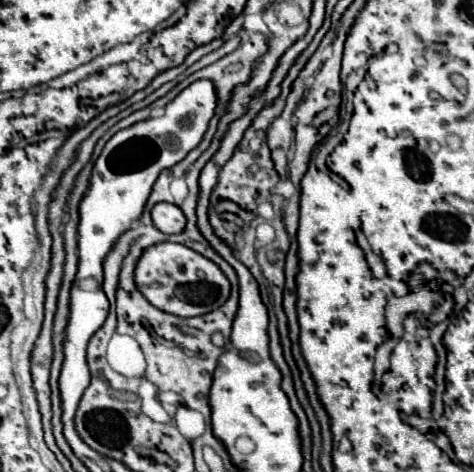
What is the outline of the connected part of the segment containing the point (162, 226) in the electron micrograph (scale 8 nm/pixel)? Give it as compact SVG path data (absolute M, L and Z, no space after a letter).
M160 202L152 208L154 226L164 234L180 234L186 228L186 216L176 204Z

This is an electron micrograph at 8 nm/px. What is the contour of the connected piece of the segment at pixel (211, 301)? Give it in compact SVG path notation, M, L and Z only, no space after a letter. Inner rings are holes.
M162 242L144 250L144 256L138 260L134 274L140 292L146 296L150 304L168 314L184 318L208 314L220 308L230 298L232 288L230 280L218 268L218 264L194 252L192 248L174 242Z

